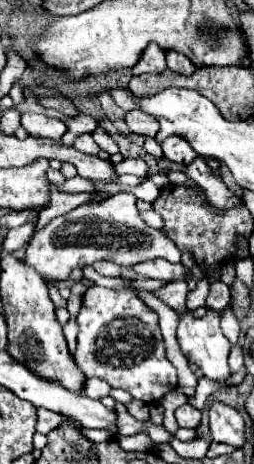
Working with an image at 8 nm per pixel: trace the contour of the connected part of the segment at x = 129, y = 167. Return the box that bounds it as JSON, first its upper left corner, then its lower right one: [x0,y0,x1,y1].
[115,159,149,177]

